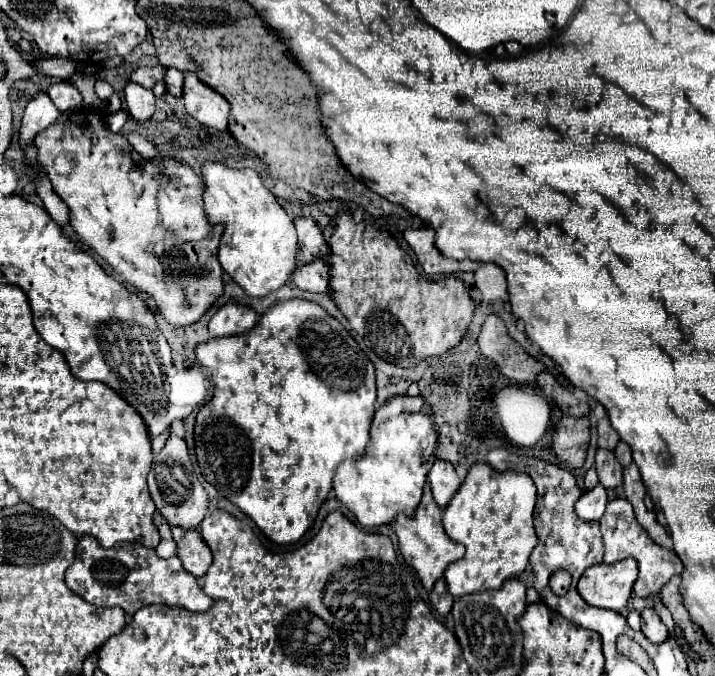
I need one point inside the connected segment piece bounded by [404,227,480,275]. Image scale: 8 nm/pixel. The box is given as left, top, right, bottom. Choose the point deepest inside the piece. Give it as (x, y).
(421, 240)

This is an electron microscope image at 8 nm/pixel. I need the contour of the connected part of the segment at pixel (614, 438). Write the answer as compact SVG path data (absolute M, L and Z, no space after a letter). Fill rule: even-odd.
M608 417L600 419L600 421L598 421L598 447L602 447L602 449L614 449L618 441L620 441L620 437L618 437L618 433L612 429Z

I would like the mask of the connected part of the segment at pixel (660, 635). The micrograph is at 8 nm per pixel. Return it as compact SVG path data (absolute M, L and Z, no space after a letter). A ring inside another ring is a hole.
M646 607L642 611L642 633L654 641L654 643L662 643L666 637L668 637L668 629L666 625L660 621L660 617L656 615L654 609Z

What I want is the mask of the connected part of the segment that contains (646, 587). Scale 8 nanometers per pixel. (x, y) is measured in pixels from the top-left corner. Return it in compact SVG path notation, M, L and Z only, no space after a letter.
M614 499L606 505L606 511L600 519L600 529L602 529L602 539L604 539L604 563L614 563L618 559L632 557L638 561L640 573L634 583L634 593L638 597L650 597L660 593L660 589L670 581L672 575L682 573L684 565L676 557L676 553L670 553L668 549L656 545L650 535L644 531L644 527L636 521L636 515L632 511L632 505L626 499Z

